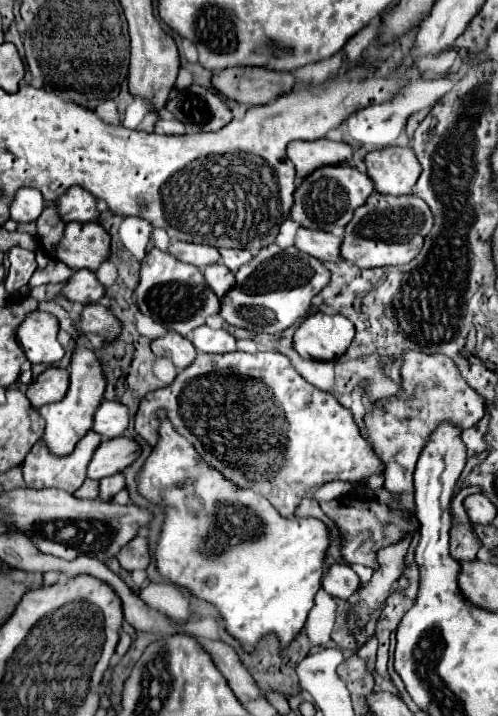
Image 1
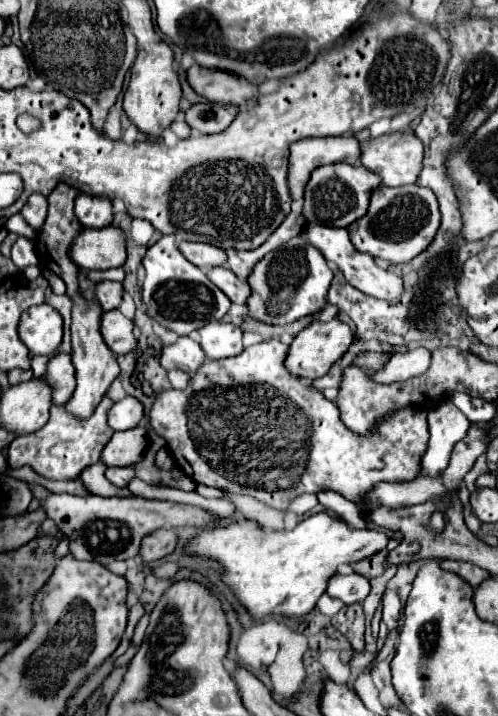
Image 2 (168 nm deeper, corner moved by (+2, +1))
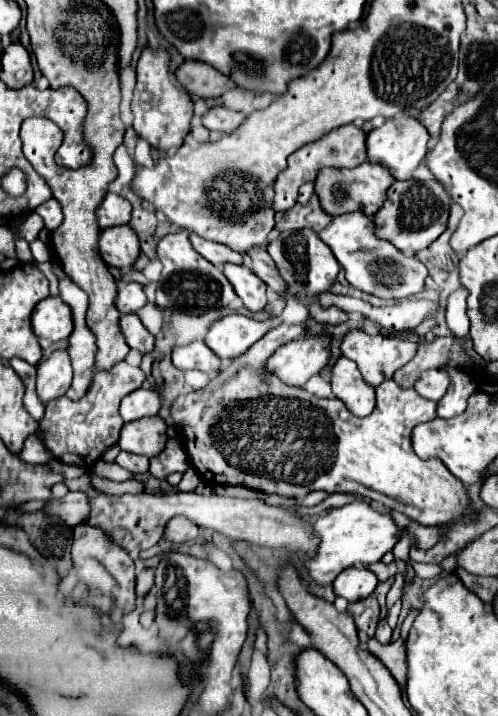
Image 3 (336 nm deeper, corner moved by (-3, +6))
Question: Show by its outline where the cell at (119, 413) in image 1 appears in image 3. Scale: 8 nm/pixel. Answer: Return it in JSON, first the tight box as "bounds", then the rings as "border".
{"bounds":[121,387,161,421],"border":[[[139,387],[137,391],[129,393],[123,401],[121,401],[121,417],[123,421],[135,421],[141,417],[149,417],[149,415],[157,415],[161,409],[161,399],[159,393],[153,389],[145,389]]]}

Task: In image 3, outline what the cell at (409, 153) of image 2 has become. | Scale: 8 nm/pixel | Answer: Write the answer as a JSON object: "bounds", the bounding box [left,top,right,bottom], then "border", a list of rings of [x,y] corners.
{"bounds":[367,117,429,181],"border":[[[403,117],[403,121],[389,119],[381,127],[371,129],[367,133],[367,155],[371,163],[379,163],[391,171],[391,175],[399,181],[405,181],[411,177],[415,167],[421,163],[421,159],[429,151],[429,133],[415,117]]]}

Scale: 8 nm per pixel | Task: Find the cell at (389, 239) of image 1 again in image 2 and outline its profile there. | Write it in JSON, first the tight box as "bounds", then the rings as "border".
{"bounds":[348,184,440,264],"border":[[[418,184],[388,188],[380,186],[372,192],[368,212],[348,226],[350,242],[358,252],[374,256],[374,260],[386,260],[392,264],[404,264],[418,256],[434,238],[440,226],[440,212],[434,192]]]}

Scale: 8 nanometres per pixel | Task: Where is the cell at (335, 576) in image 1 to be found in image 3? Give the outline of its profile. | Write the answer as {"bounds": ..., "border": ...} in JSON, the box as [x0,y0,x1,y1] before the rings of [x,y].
{"bounds":[333,567,379,603],"border":[[[349,567],[337,575],[337,579],[333,581],[333,589],[335,595],[341,595],[351,603],[369,597],[377,587],[377,583],[379,583],[377,577],[369,569]]]}

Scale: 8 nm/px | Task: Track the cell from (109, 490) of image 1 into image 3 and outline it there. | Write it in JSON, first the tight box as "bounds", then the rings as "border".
{"bounds":[115,451,149,473],"border":[[[121,451],[119,457],[115,459],[115,463],[119,463],[121,467],[125,467],[131,473],[147,473],[147,469],[149,469],[149,457],[133,455],[129,451]]]}

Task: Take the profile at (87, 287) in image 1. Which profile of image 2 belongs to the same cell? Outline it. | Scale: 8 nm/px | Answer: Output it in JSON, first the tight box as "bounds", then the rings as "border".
{"bounds":[94,282,122,312],"border":[[[96,282],[94,284],[94,296],[98,300],[98,304],[102,306],[104,312],[118,308],[120,300],[122,300],[122,284],[120,282]]]}

